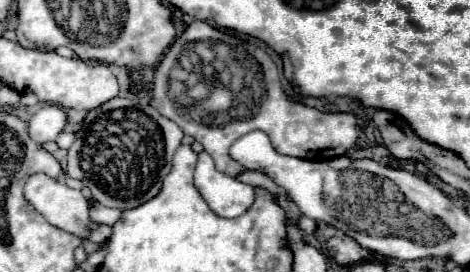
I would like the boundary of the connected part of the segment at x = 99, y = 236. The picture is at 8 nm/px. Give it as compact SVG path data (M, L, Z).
M101 224L92 231L89 240L95 244L102 245L104 244L112 234L112 227Z

